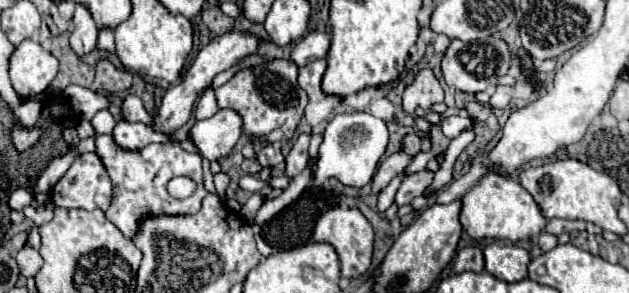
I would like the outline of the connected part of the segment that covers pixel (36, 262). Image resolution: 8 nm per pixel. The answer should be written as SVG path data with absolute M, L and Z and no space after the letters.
M28 243L20 249L16 261L18 261L20 273L22 273L24 277L32 277L32 275L36 275L38 269L42 267L42 255L40 255L40 251L34 249L34 247L30 247Z

